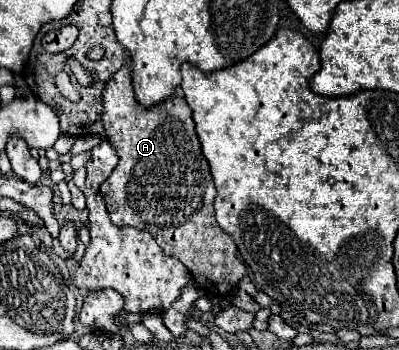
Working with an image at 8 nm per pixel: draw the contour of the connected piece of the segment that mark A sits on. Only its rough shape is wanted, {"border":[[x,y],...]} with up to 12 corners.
{"border":[[101,99],[111,223],[149,231],[201,291],[247,269],[215,221],[187,101]]}

